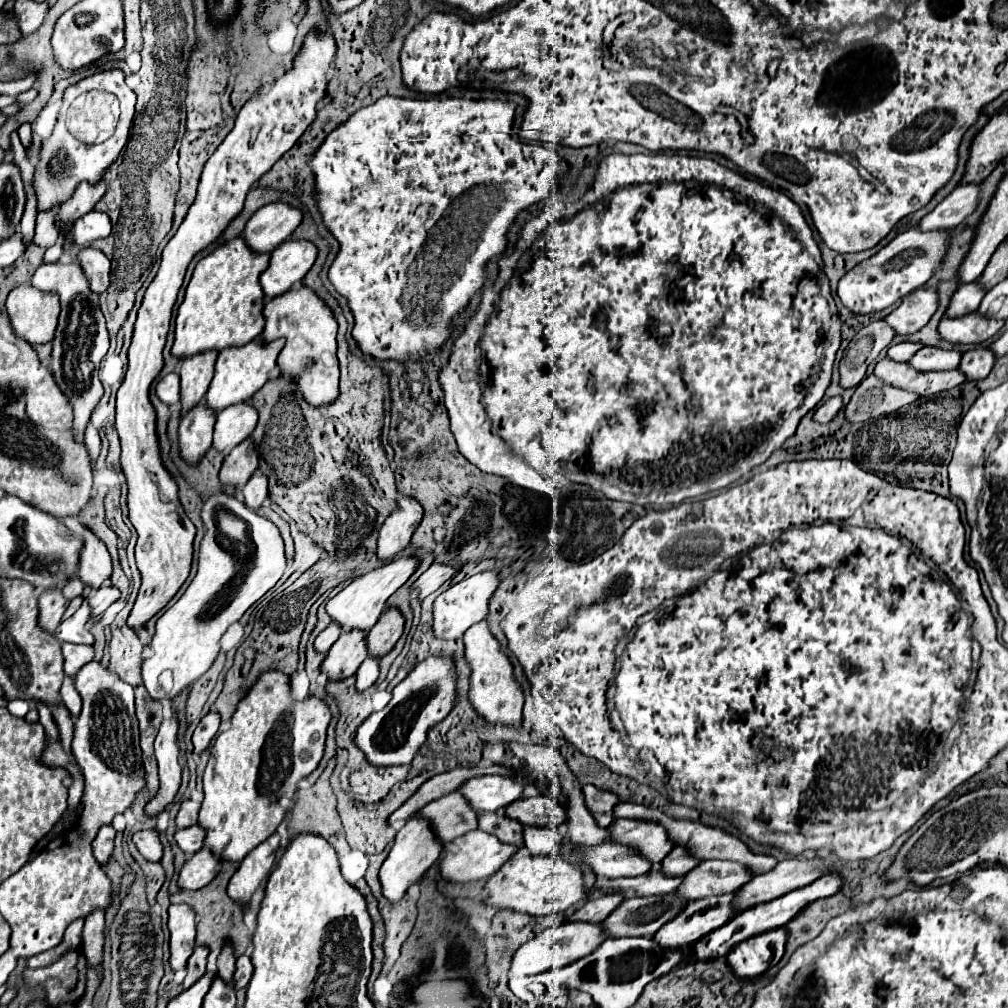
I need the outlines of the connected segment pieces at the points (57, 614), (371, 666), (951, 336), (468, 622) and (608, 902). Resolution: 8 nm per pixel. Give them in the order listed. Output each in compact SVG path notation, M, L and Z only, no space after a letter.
M59 589L43 591L39 595L39 625L47 633L55 633L65 613L65 599Z
M369 655L361 663L361 667L357 669L355 675L357 675L357 689L359 691L365 691L367 687L371 687L377 681L377 677L379 677L379 657Z
M977 311L967 313L963 317L943 317L939 323L939 333L943 339L955 345L965 345L965 343L983 343L989 337L993 337L1001 327L1003 319L991 319L983 317Z
M483 571L477 573L473 577L465 577L461 583L449 587L445 593L441 593L435 599L435 607L433 607L433 631L439 639L459 639L463 637L463 631L467 631L467 627L479 623L481 619L485 619L489 615L489 601L493 597L493 593L497 591L501 579L499 579L499 571Z
M599 895L595 899L585 901L583 907L579 907L575 913L565 915L565 921L589 921L589 923L603 923L611 911L623 901L623 895Z

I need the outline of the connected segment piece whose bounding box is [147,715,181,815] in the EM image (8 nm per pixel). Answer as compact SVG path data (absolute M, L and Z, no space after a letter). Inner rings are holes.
M173 715L171 719L165 719L159 727L157 739L155 739L155 757L159 761L159 779L161 789L155 799L147 803L147 813L155 815L169 805L181 785L181 765L179 765L179 745L177 745L177 731L179 731L179 719Z

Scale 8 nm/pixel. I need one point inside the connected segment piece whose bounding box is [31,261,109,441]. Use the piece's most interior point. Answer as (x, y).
(81, 340)

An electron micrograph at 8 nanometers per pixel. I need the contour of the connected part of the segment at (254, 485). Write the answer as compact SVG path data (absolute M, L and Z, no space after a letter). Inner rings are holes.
M255 471L247 481L247 485L241 489L241 493L243 493L243 503L249 509L259 509L267 497L267 477Z

